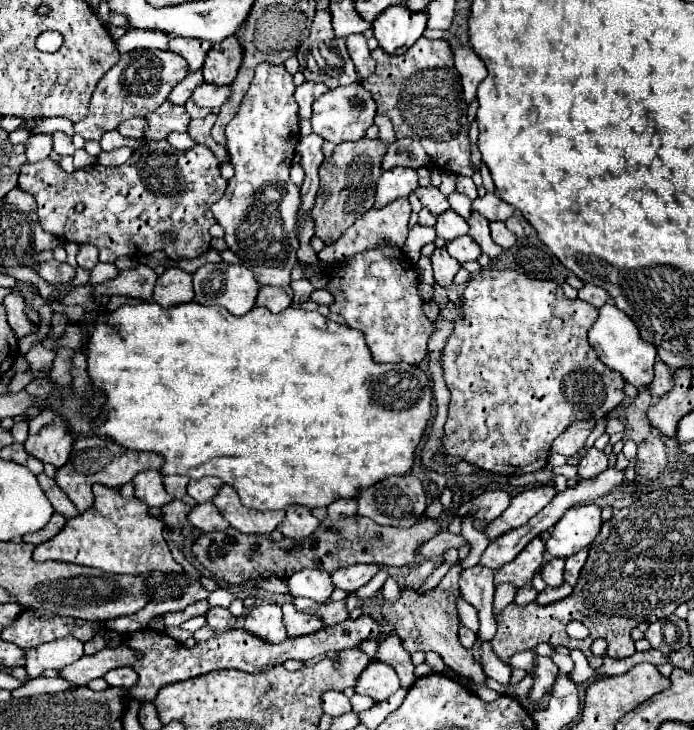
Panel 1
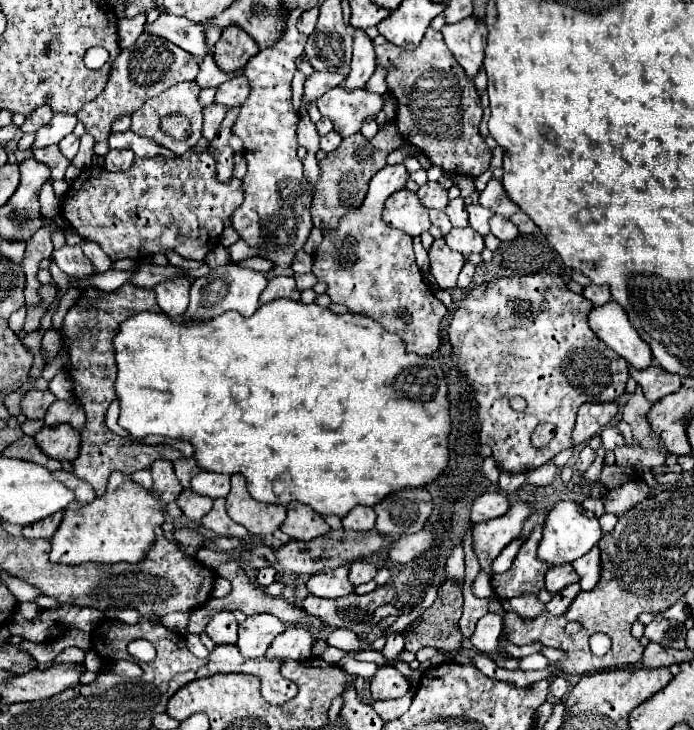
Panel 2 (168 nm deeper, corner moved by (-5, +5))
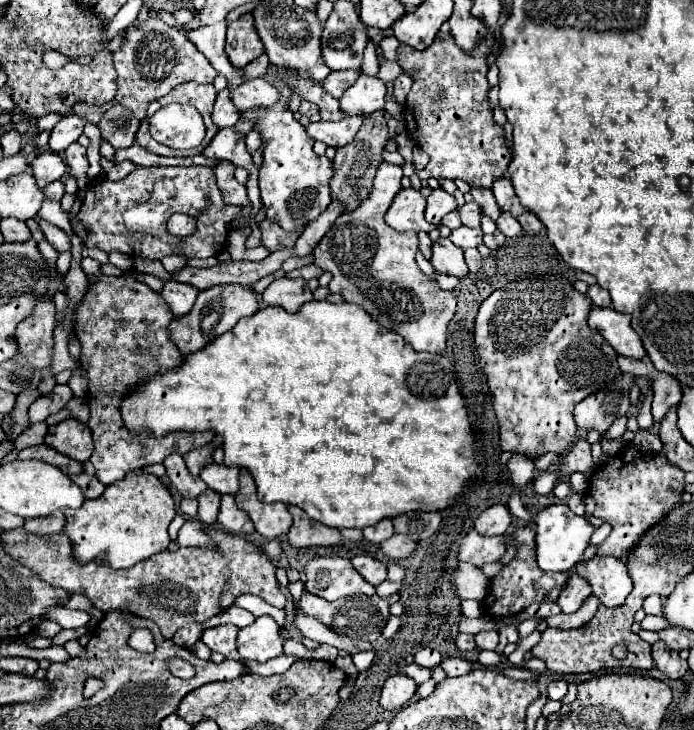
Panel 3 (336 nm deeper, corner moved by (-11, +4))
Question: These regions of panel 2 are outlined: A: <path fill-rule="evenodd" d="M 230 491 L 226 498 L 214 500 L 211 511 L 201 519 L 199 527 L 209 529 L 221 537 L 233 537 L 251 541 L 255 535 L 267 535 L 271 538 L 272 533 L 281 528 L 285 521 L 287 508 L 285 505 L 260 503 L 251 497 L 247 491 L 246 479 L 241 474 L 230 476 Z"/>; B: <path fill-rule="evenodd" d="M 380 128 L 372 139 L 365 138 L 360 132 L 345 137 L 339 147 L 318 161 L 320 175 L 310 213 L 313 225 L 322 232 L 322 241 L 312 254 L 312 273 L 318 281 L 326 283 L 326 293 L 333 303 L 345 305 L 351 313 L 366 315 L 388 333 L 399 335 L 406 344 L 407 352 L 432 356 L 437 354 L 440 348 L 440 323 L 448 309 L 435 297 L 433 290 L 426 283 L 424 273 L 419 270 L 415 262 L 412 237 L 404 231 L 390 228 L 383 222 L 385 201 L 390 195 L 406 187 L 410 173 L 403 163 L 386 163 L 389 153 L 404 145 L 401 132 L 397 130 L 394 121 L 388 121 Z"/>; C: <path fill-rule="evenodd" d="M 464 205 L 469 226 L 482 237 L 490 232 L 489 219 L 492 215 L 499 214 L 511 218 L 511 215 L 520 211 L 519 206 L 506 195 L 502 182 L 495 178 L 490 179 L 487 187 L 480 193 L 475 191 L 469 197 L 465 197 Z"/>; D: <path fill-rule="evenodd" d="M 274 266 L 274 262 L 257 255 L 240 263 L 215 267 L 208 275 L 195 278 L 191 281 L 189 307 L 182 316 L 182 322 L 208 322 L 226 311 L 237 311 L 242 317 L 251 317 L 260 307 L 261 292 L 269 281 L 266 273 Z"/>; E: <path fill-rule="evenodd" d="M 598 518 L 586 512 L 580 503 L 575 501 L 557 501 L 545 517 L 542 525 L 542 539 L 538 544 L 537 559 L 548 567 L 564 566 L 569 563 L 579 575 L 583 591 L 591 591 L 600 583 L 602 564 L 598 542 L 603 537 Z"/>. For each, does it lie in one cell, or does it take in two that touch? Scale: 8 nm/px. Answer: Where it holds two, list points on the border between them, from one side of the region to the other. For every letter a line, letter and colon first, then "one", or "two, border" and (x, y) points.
A: two, border (226, 498), (226, 512), (236, 522), (241, 524), (252, 537)
B: two, border (387, 164), (368, 182), (361, 204), (352, 211), (349, 210), (333, 227), (322, 232)
C: two, border (480, 193), (478, 202), (488, 208), (493, 214)
D: two, border (240, 263), (245, 268), (249, 267), (265, 274)
E: two, border (597, 546), (595, 545), (570, 564)

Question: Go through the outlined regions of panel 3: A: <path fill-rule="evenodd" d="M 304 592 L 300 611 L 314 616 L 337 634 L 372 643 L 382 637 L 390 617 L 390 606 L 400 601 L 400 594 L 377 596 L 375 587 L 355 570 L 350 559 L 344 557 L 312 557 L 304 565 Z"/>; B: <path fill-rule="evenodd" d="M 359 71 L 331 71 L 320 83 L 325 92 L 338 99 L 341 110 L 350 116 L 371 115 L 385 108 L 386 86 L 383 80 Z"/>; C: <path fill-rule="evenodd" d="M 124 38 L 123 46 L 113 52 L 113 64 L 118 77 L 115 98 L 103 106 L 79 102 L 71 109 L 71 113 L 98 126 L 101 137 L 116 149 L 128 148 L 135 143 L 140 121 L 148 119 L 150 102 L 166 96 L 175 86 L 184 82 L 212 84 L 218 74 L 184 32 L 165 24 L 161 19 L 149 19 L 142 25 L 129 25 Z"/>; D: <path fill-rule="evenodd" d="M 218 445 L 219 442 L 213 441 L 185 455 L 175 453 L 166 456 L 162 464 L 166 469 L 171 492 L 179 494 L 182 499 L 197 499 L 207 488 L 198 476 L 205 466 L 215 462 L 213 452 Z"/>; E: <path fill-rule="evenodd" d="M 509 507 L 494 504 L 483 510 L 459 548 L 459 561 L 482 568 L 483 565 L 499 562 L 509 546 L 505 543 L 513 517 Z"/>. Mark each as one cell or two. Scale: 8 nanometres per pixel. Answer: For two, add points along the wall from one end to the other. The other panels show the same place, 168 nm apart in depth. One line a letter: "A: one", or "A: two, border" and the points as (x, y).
A: two, border (304, 591), (330, 600), (360, 593), (375, 595)
B: two, border (360, 73), (340, 96), (340, 99)
C: two, border (139, 121), (121, 103), (116, 103), (102, 115), (96, 125)
D: two, border (182, 455), (181, 457), (186, 469), (193, 476), (197, 477)
E: two, border (474, 528), (481, 534), (486, 535), (507, 534)

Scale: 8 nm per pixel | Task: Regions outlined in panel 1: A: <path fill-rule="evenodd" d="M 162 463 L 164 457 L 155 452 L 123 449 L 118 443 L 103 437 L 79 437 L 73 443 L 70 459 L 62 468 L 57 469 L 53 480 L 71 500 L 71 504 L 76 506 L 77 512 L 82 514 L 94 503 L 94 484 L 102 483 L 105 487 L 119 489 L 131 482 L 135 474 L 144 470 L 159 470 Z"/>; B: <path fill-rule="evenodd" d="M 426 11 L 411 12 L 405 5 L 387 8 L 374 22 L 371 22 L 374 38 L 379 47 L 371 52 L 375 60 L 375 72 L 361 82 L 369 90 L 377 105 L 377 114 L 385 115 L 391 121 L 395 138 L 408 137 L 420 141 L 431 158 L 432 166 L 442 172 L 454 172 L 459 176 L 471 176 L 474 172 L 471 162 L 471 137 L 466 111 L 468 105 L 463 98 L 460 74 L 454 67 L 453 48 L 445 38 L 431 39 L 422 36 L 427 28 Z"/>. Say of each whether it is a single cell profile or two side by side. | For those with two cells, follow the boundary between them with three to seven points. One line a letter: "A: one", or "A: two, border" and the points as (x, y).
A: one
B: two, border (421, 35), (410, 47), (398, 54), (389, 53), (382, 47), (378, 47)

